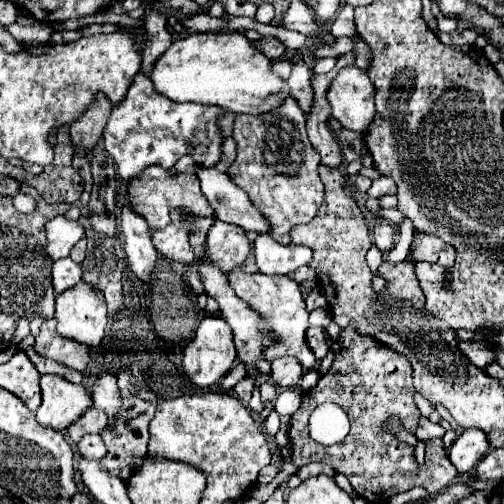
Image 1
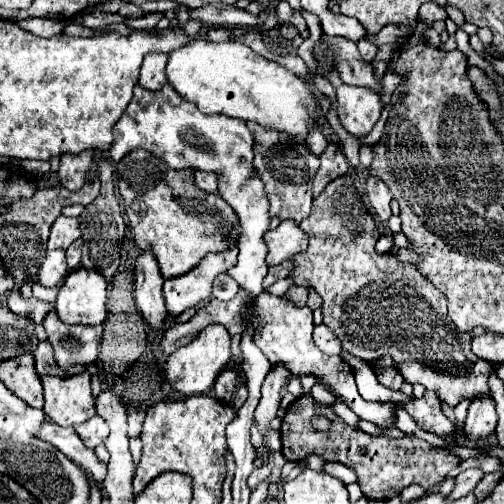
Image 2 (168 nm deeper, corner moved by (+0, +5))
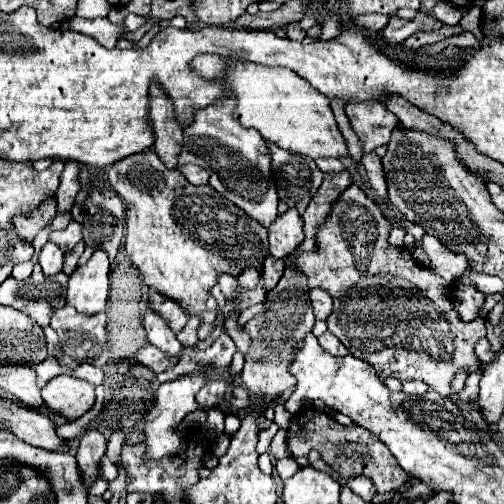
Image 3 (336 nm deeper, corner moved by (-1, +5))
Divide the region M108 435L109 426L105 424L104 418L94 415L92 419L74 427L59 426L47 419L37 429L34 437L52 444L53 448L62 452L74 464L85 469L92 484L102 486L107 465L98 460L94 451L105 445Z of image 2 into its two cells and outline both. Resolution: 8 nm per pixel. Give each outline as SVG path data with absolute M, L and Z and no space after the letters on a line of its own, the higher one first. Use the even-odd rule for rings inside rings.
M98 415L83 424L77 424L74 430L89 451L95 451L97 447L105 445L109 435L109 426L105 424L104 418Z
M47 419L41 424L41 428L37 429L34 437L44 440L45 443L52 444L53 448L62 452L74 464L85 469L92 484L103 485L107 465L98 460L94 451L89 451L88 447L85 447L80 436L76 434L74 427L59 426L59 424L53 424Z

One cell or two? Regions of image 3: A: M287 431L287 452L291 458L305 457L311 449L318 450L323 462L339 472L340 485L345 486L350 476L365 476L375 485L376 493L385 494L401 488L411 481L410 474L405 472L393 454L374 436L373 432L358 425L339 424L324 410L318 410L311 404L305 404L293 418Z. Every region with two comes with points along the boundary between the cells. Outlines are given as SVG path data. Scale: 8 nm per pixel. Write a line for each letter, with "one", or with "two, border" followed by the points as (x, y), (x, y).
A: one

